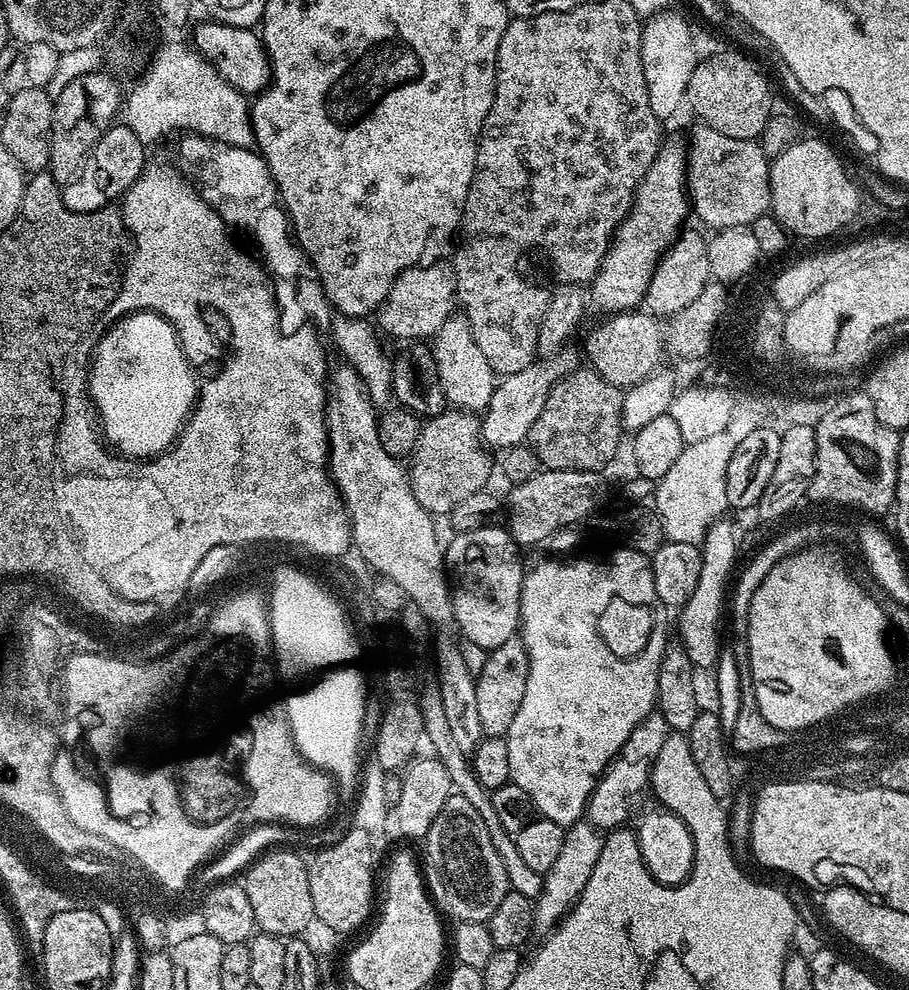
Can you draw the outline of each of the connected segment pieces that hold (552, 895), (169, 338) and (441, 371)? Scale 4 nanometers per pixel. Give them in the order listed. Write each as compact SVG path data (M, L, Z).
M584 818L567 827L564 834L561 853L550 870L543 875L543 888L534 901L532 909L532 927L537 933L547 934L571 912L577 897L585 889L586 882L601 856L605 845L605 831L597 830Z
M133 312L121 317L97 342L90 361L88 394L103 439L121 457L155 458L176 443L196 403L198 380L184 357L184 348L172 323L157 312Z
M462 314L448 316L436 332L431 350L436 357L436 375L445 401L451 407L461 410L487 408L492 392L496 389L498 377L483 357L482 350L478 350L468 319Z

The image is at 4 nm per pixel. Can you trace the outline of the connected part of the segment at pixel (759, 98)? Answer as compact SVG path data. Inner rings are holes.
M743 51L716 52L697 63L694 74L690 74L687 107L696 111L701 125L726 134L726 138L756 140L762 134L766 122L774 114L772 88L764 72Z

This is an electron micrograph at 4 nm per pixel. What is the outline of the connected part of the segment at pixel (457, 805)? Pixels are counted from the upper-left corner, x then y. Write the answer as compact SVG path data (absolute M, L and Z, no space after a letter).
M459 794L449 796L430 830L422 837L422 844L422 875L432 903L445 917L453 916L453 921L487 922L510 889L505 867L490 842L486 825L466 797Z

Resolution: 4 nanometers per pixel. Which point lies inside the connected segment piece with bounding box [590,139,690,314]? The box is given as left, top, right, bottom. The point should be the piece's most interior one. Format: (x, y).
(656, 215)

